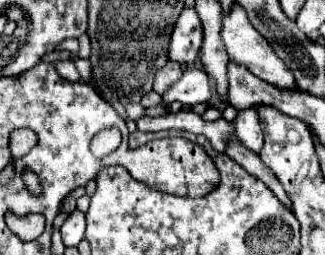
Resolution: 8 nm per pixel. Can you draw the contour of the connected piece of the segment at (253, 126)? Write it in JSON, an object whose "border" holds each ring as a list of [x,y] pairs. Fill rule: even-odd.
{"border":[[[242,109],[234,119],[234,131],[238,139],[254,153],[262,149],[262,127],[256,109]]]}

